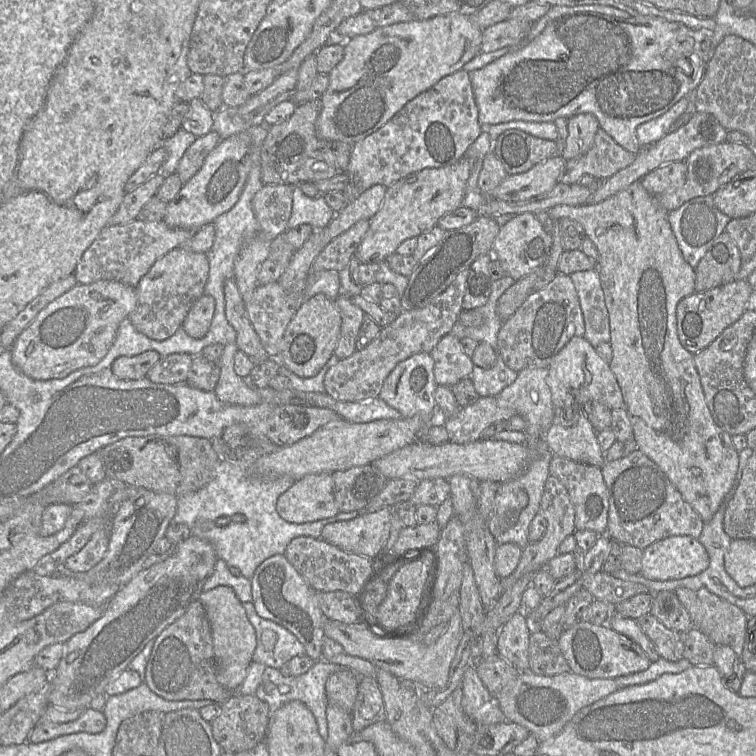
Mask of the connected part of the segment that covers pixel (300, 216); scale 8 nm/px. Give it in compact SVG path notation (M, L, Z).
M295 185L292 213L288 222L289 229L296 228L301 224L310 224L314 230L324 229L334 218L335 214L323 196L308 197L299 185Z

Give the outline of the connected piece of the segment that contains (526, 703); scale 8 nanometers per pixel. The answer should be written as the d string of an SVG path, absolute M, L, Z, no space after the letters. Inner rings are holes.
M520 671L494 698L507 721L525 727L540 743L558 734L579 710L617 689L614 679L589 679L572 671L552 676Z

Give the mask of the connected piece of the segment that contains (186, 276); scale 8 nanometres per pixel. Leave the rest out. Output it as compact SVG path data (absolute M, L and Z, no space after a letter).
M177 247L159 258L136 287L136 307L128 316L135 329L157 341L174 335L181 328L192 305L204 294L208 277L207 253L195 253Z

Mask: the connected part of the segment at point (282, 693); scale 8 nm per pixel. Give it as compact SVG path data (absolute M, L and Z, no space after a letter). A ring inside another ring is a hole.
M318 660L306 673L302 675L284 676L281 673L280 669L266 667L262 674L261 682L256 689L255 696L258 697L261 701L264 701L268 704L270 714L274 713L287 702L290 702L292 700L301 701L313 713L317 722L319 734L324 740L326 740L328 737L328 723L326 714L328 700L325 685L328 677L331 674L344 668L346 667L342 667L341 665L326 660ZM266 682L272 682L275 684L275 689L273 689L269 694L267 694L264 690L264 685Z

